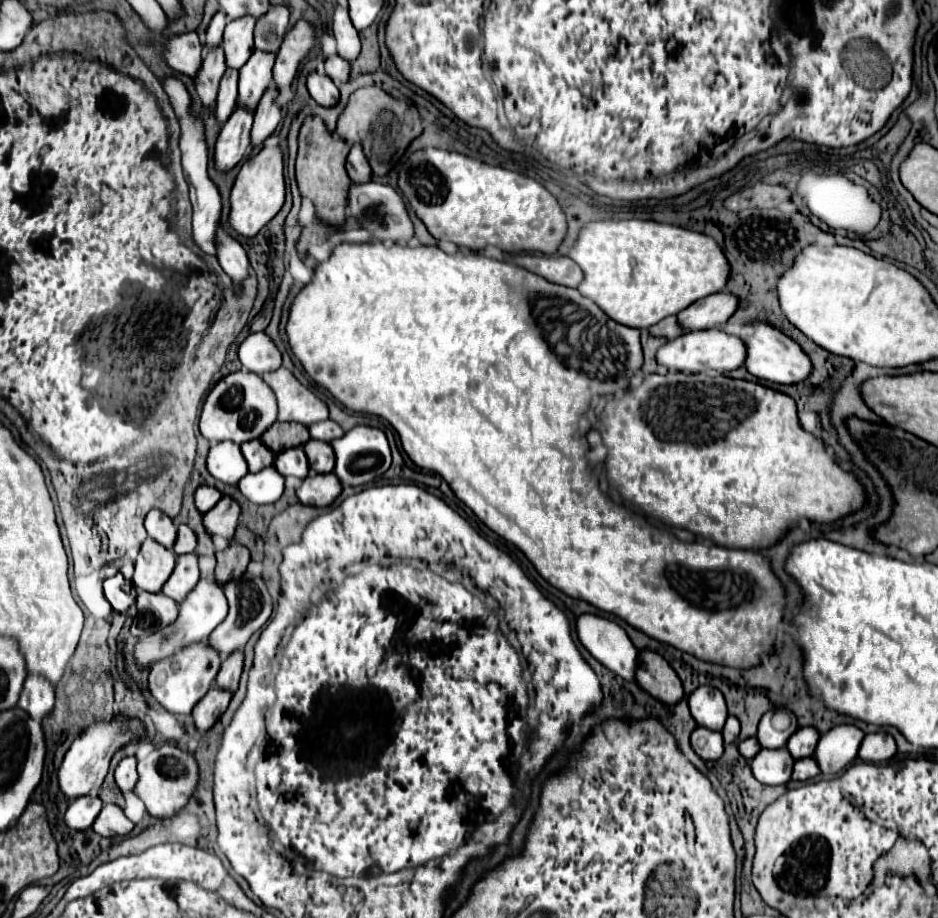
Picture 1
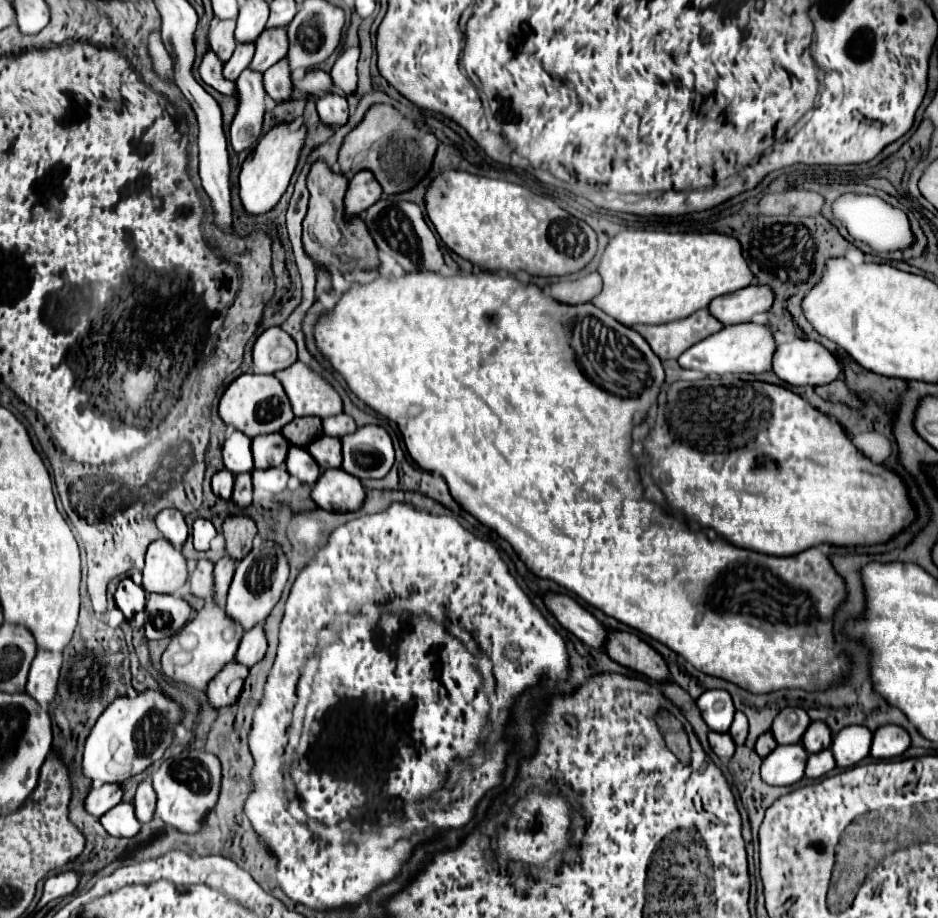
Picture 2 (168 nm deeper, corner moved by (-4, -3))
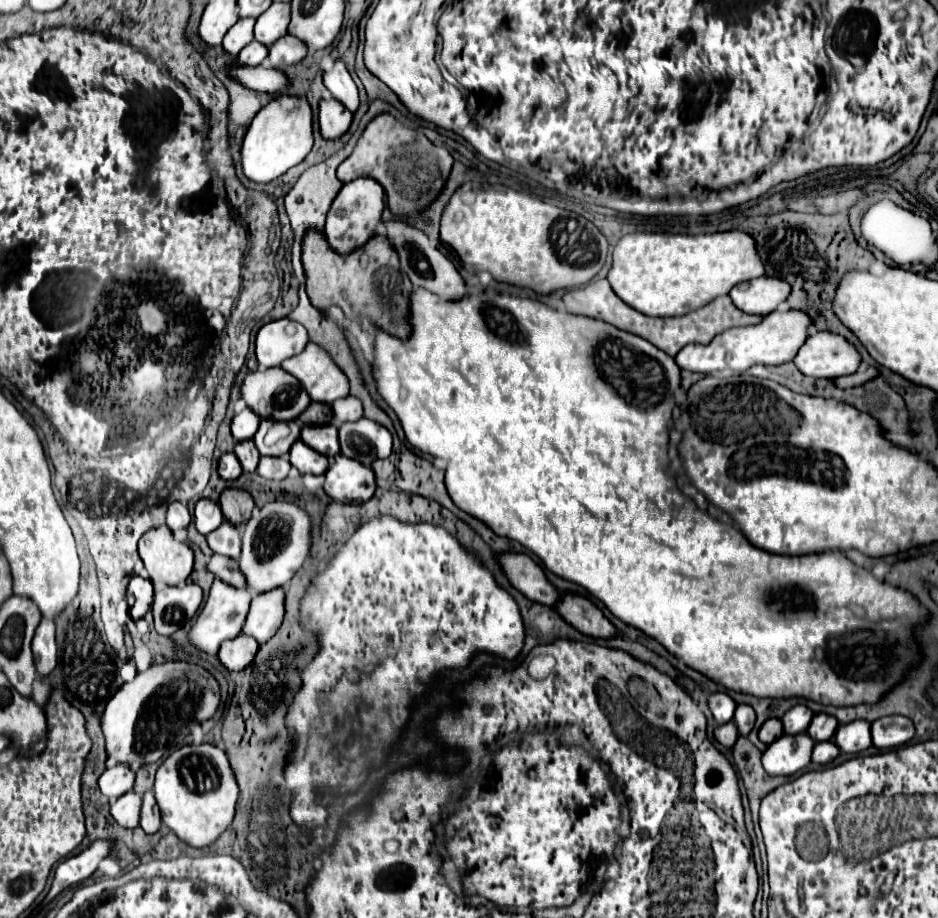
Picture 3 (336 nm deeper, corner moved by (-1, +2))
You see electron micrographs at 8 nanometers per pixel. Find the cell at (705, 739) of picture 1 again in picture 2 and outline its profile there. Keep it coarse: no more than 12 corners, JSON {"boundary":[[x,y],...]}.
{"boundary":[[708,733],[710,749],[720,759],[734,755],[730,733]]}

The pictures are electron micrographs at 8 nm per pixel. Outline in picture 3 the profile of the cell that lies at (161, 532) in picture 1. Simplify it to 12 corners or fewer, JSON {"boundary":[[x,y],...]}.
{"boundary":[[171,502],[167,526],[175,532],[191,522],[187,506]]}

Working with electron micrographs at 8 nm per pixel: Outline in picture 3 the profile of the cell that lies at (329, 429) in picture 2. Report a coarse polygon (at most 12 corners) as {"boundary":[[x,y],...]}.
{"boundary":[[355,396],[335,400],[337,424],[359,420],[363,404]]}

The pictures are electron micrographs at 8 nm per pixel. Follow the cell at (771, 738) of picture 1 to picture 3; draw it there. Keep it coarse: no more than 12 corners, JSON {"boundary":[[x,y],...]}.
{"boundary":[[803,704],[783,716],[785,734],[805,732],[813,712]]}

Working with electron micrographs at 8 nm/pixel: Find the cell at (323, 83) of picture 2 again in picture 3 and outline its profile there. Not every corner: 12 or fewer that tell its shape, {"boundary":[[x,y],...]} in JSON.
{"boundary":[[265,64],[233,66],[229,74],[257,92],[281,92],[287,78]]}

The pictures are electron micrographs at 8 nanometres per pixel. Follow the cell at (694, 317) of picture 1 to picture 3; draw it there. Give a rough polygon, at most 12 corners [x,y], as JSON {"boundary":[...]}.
{"boundary":[[775,276],[741,282],[729,292],[739,310],[767,316],[791,286]]}

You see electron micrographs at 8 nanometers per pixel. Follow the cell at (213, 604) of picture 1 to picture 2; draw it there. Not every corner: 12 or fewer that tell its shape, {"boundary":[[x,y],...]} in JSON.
{"boundary":[[226,555],[214,565],[214,595],[224,605],[236,563]]}

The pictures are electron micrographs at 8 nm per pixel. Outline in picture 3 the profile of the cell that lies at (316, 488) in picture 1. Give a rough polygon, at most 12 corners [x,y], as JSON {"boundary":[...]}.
{"boundary":[[339,454],[325,472],[337,502],[367,502],[375,472]]}

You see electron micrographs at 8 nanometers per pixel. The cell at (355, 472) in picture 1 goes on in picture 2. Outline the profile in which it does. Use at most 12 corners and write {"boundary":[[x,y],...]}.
{"boundary":[[364,425],[342,441],[342,469],[382,479],[394,465],[384,427]]}

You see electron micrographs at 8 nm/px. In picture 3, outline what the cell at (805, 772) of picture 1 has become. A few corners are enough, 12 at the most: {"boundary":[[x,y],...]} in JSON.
{"boundary":[[833,740],[817,742],[813,762],[827,764],[837,758],[839,748]]}

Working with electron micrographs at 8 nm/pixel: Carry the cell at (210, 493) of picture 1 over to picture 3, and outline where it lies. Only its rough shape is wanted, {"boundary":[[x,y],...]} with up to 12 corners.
{"boundary":[[223,454],[219,460],[219,476],[235,480],[243,474],[237,456]]}

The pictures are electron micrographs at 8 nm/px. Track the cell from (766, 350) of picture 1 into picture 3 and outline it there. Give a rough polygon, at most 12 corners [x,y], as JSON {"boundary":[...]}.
{"boundary":[[817,332],[795,364],[813,378],[859,368],[861,354],[841,334]]}

